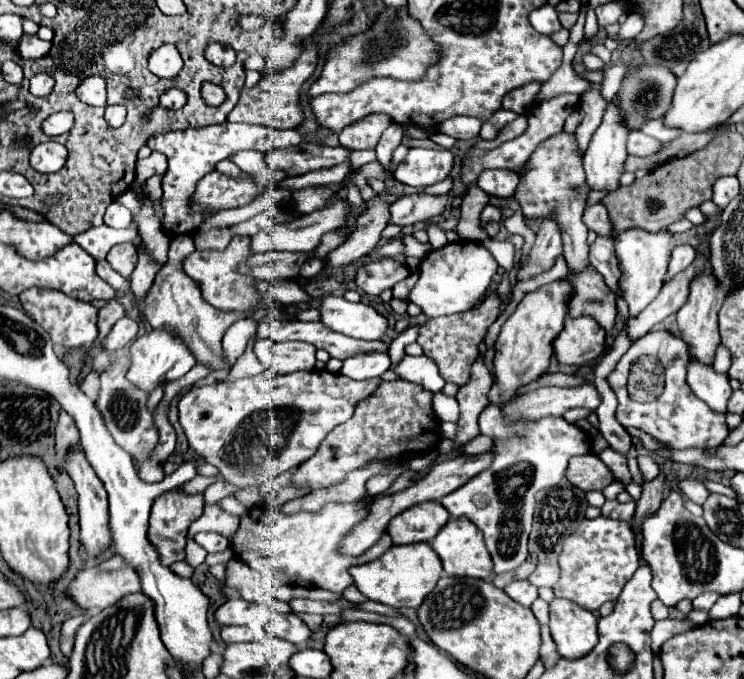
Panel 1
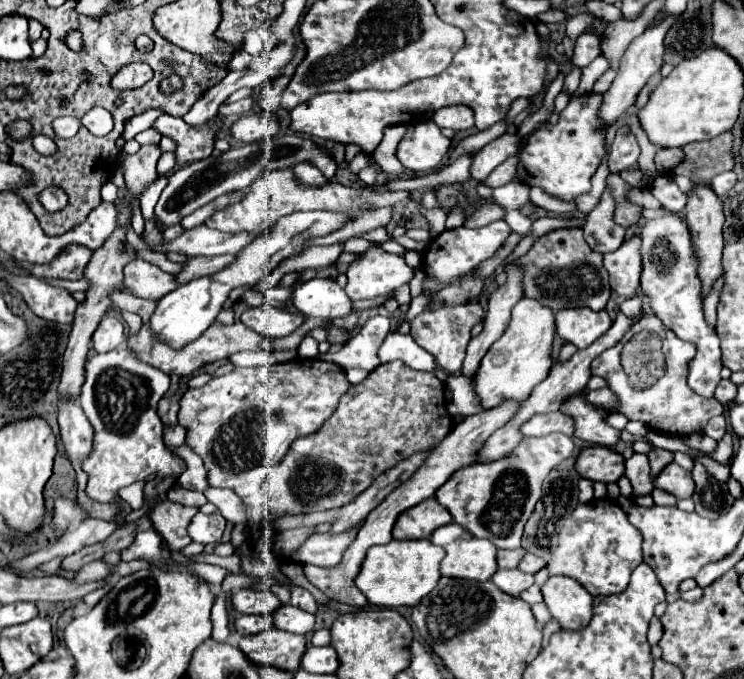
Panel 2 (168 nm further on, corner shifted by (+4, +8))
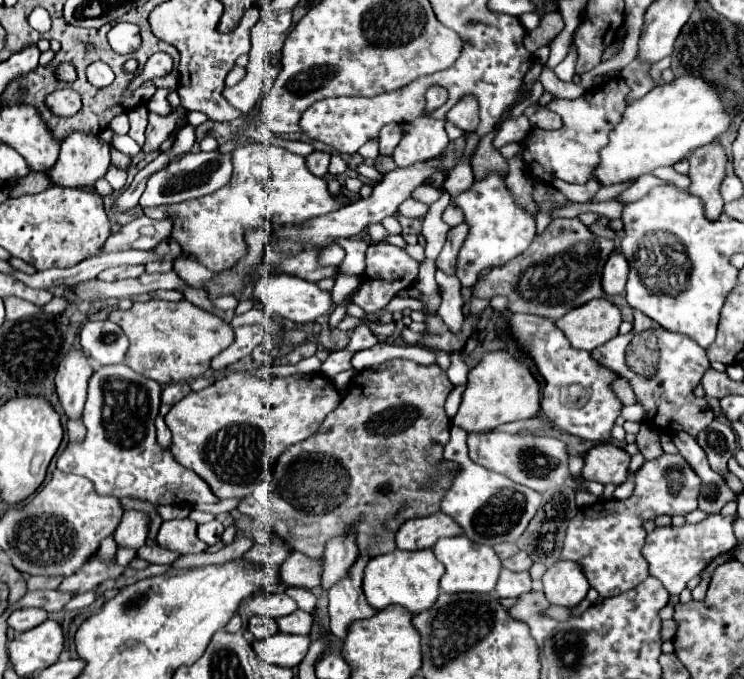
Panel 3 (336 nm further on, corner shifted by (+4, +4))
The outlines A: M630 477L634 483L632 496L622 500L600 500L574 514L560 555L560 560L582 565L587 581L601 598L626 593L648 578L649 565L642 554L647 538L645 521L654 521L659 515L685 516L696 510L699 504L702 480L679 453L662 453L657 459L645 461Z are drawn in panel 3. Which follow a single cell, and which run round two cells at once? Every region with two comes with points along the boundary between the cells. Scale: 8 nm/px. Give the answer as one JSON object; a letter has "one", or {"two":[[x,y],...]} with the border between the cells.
{"A":"one"}

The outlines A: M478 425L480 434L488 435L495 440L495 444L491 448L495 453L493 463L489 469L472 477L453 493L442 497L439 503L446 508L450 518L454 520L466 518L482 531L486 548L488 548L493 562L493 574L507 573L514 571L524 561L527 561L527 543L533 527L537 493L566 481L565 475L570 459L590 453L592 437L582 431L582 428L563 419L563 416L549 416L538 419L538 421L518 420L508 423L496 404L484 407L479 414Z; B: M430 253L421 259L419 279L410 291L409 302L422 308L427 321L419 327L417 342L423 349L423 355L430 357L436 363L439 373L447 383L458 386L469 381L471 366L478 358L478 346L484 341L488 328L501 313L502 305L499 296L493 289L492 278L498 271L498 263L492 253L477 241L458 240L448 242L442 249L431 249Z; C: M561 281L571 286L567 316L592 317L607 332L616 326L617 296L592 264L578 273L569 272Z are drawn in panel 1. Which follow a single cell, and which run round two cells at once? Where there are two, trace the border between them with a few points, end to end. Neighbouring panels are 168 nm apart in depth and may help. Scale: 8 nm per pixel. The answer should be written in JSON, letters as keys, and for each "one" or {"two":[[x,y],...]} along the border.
{"A":"one","B":{"two":[[492,290],[478,304],[467,311],[437,316],[427,320]]},"C":"one"}

